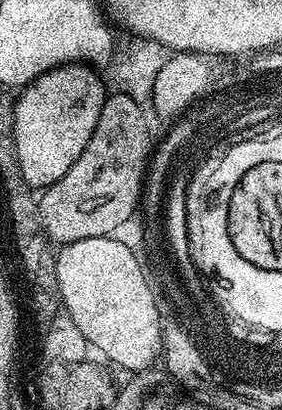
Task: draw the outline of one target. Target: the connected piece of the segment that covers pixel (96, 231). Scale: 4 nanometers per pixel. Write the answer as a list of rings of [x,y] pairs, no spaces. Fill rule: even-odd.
[[[112,92],[101,107],[101,115],[97,115],[97,127],[93,127],[93,135],[89,135],[85,151],[77,155],[77,163],[73,163],[73,167],[69,167],[69,171],[65,171],[65,175],[61,175],[57,183],[42,190],[37,201],[39,222],[43,233],[56,246],[77,243],[81,239],[110,237],[115,227],[120,226],[140,208],[139,199],[141,201],[145,186],[143,172],[149,167],[147,156],[151,153],[151,133],[147,130],[147,117],[143,111],[144,106],[135,102],[129,95]]]

